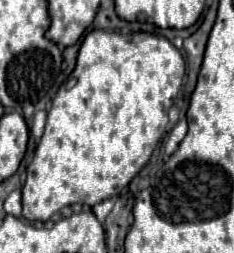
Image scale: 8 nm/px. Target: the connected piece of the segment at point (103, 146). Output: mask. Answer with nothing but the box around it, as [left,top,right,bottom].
[23,30,185,222]

